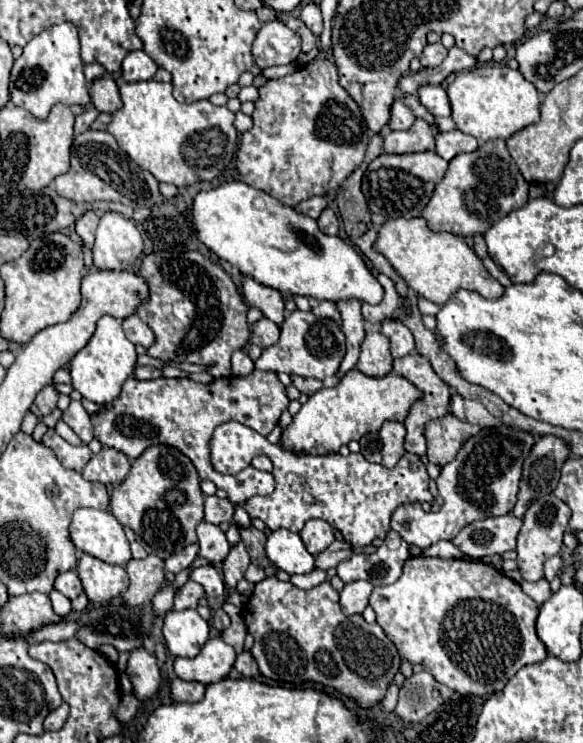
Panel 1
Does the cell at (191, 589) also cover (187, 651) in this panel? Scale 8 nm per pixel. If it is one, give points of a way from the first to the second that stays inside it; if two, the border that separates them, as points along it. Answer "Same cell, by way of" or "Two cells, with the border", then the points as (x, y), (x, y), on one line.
Two cells, with the border (173, 609), (176, 609), (179, 612), (188, 609), (196, 610)

